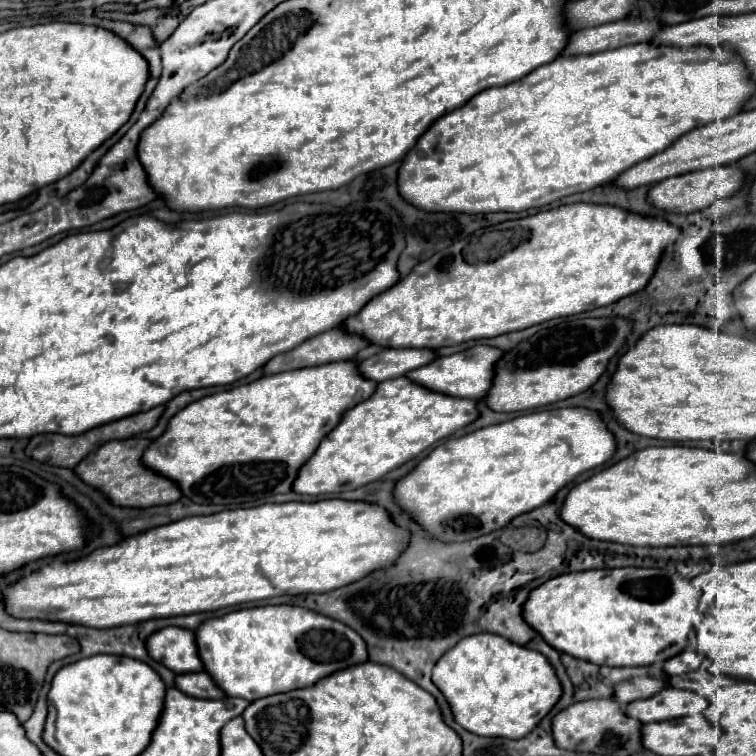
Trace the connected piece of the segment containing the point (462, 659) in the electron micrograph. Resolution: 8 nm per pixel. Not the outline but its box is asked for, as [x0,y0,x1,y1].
[432,635,562,737]

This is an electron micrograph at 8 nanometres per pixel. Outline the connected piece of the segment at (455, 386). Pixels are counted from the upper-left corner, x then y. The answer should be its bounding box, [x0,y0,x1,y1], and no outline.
[406,345,504,399]

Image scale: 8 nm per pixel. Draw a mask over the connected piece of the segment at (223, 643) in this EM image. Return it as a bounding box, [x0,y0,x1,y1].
[196,605,368,701]

